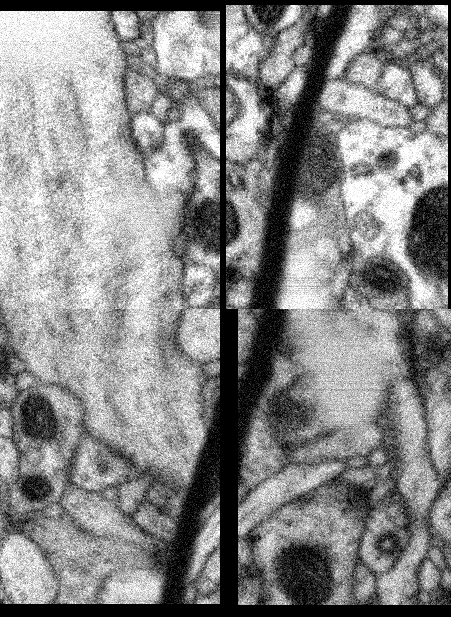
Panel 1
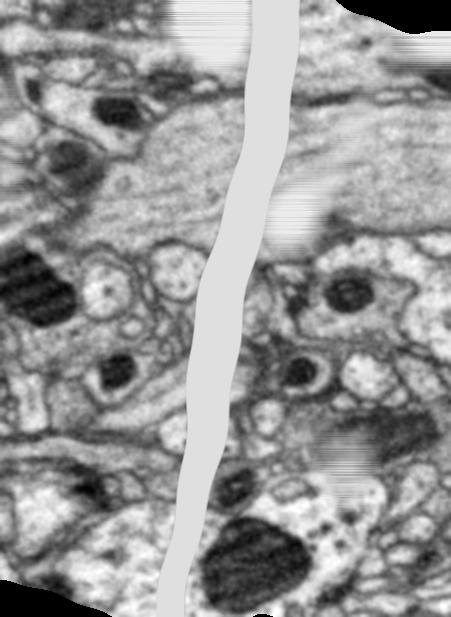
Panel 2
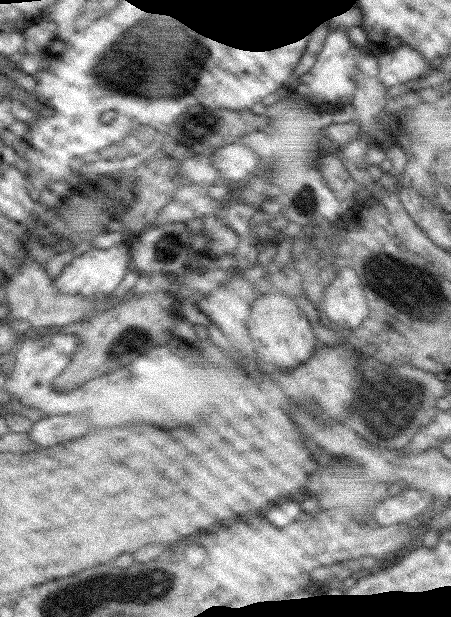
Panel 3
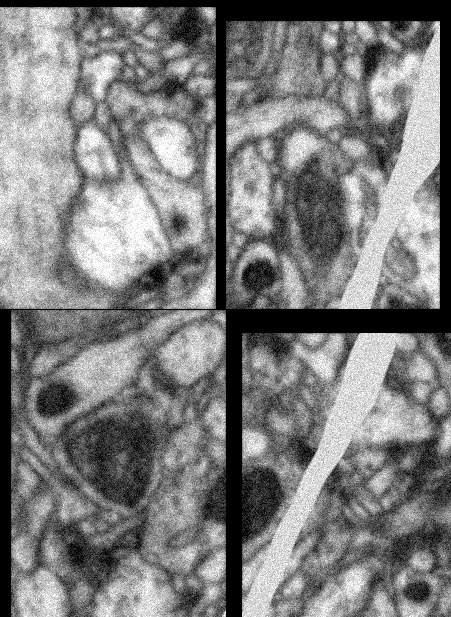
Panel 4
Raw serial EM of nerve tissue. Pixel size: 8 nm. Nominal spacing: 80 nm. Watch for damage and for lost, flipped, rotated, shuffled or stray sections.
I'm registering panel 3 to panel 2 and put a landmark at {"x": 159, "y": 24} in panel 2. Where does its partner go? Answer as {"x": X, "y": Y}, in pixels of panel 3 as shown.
{"x": 334, "y": 569}

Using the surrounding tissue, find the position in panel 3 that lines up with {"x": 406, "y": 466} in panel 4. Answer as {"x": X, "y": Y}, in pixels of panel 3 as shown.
{"x": 337, "y": 147}

